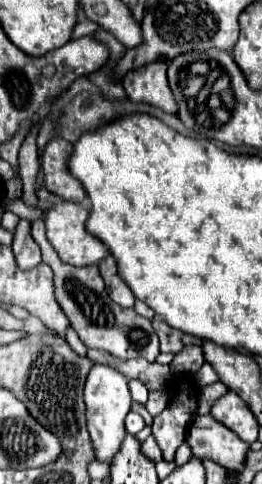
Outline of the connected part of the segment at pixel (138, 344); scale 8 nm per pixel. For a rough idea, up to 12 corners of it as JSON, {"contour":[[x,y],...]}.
{"contour":[[33,238],[55,274],[55,296],[87,348],[155,362],[151,320],[115,304],[97,266],[59,260]]}

